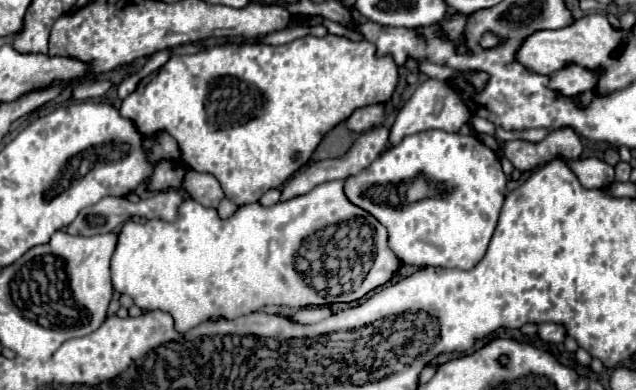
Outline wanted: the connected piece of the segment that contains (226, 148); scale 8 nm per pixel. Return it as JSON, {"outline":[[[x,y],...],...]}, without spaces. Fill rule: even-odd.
{"outline":[[[305,35],[305,37],[299,37],[291,43],[285,43],[285,45],[217,45],[213,49],[207,49],[207,51],[201,51],[201,53],[195,53],[195,55],[177,55],[177,57],[171,57],[169,63],[165,63],[157,73],[151,73],[147,77],[147,83],[139,83],[137,89],[123,99],[121,103],[121,117],[127,117],[129,121],[135,123],[135,127],[139,129],[139,135],[143,137],[143,147],[149,149],[153,143],[155,143],[155,137],[163,131],[163,133],[169,133],[177,145],[179,145],[179,153],[181,153],[181,159],[159,159],[155,165],[153,165],[153,173],[147,177],[147,191],[165,191],[165,189],[181,189],[183,187],[183,173],[187,169],[195,169],[197,173],[211,173],[223,187],[227,199],[231,199],[233,203],[237,205],[247,205],[247,203],[255,203],[259,201],[259,197],[269,191],[269,189],[281,189],[283,183],[295,173],[299,171],[303,165],[309,163],[313,151],[317,149],[317,145],[321,143],[321,139],[325,137],[325,133],[329,133],[335,125],[343,123],[347,117],[351,117],[351,113],[355,109],[349,109],[349,105],[373,105],[373,103],[385,103],[391,99],[393,91],[395,91],[395,85],[397,85],[397,79],[399,79],[399,73],[397,73],[397,65],[395,61],[391,61],[391,57],[379,57],[375,53],[375,45],[371,45],[369,41],[349,41],[345,37],[337,37],[337,35],[325,35],[325,37],[315,37],[315,35]]]}

